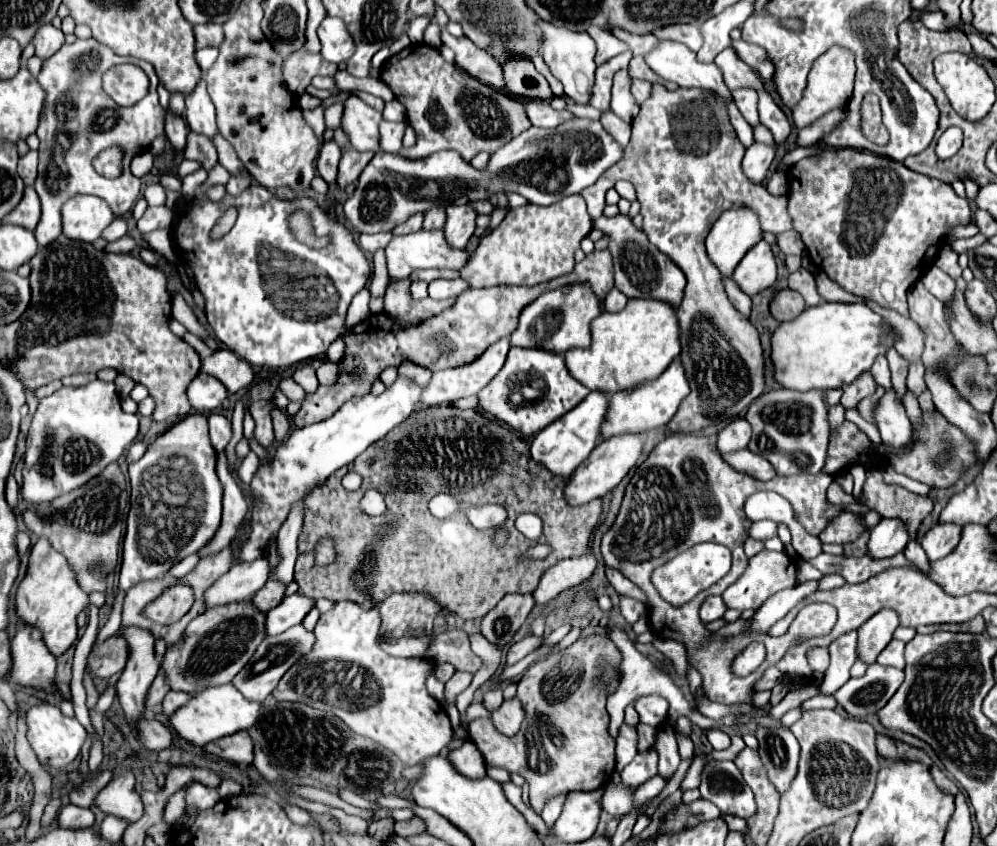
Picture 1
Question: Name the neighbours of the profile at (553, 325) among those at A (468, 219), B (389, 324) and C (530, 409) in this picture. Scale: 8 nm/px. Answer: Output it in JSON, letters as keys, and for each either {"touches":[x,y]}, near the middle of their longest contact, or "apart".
{"A":"apart","B":{"touches":[553,289]},"C":{"touches":[537,347]}}

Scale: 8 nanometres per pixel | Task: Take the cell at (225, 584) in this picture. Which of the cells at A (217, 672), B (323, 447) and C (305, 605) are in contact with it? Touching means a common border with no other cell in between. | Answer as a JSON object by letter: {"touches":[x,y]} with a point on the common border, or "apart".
{"A":{"touches":[229,602]},"B":{"touches":[252,560]},"C":"apart"}

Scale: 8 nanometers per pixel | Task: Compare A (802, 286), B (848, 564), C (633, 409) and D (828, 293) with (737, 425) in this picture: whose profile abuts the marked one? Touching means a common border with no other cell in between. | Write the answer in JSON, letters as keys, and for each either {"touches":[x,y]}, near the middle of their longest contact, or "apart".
{"A":"apart","B":"apart","C":"apart","D":"apart"}

